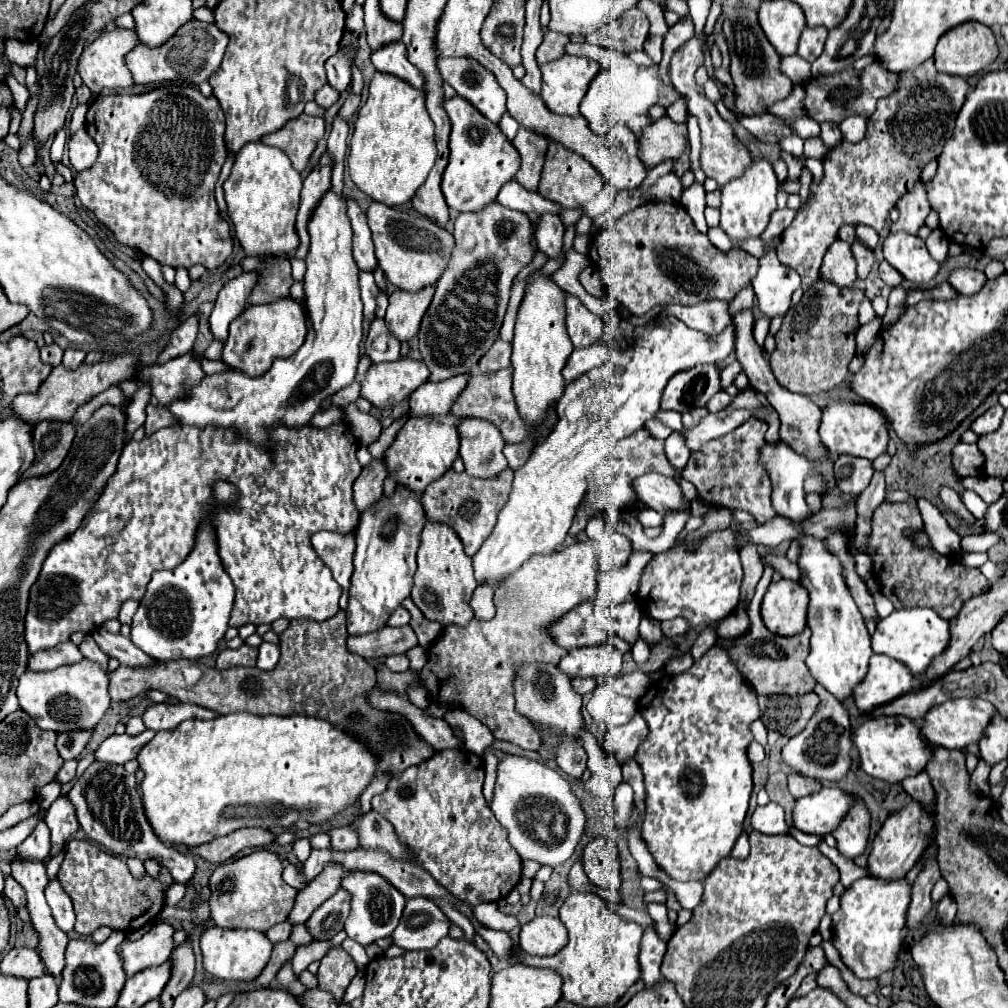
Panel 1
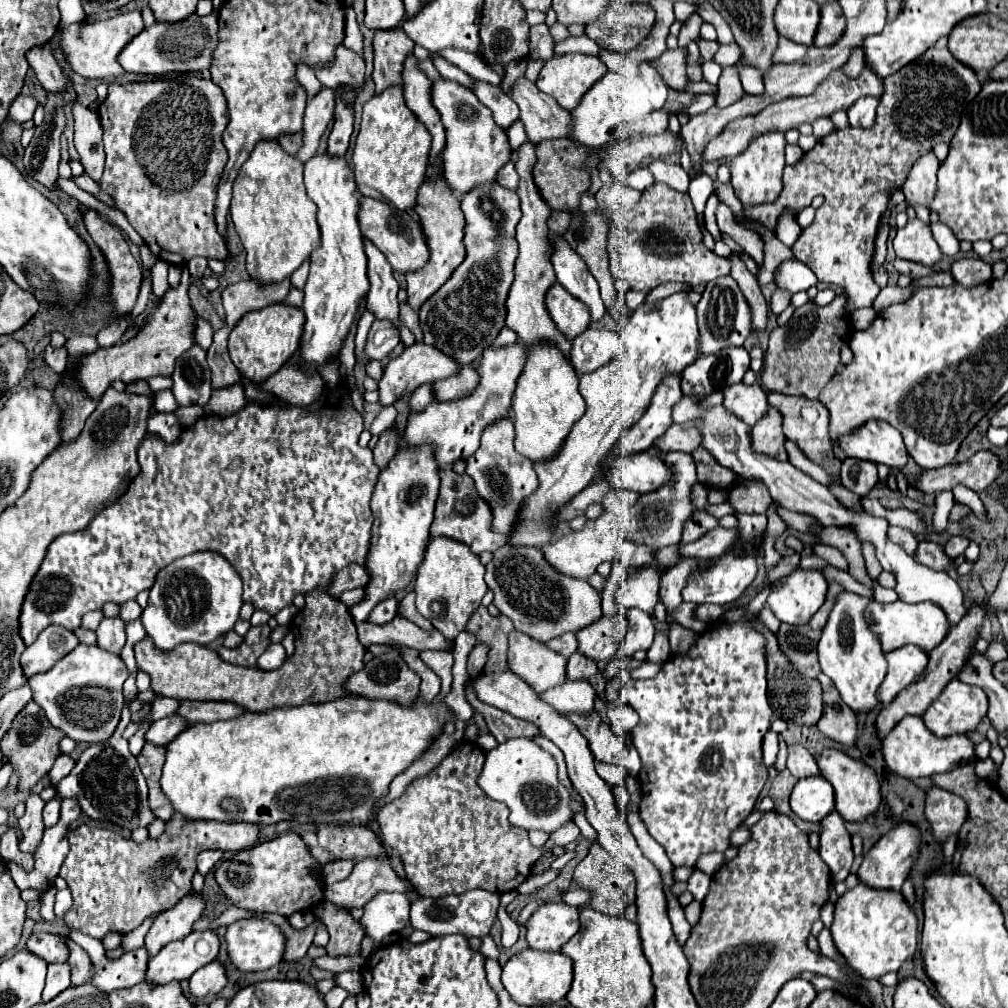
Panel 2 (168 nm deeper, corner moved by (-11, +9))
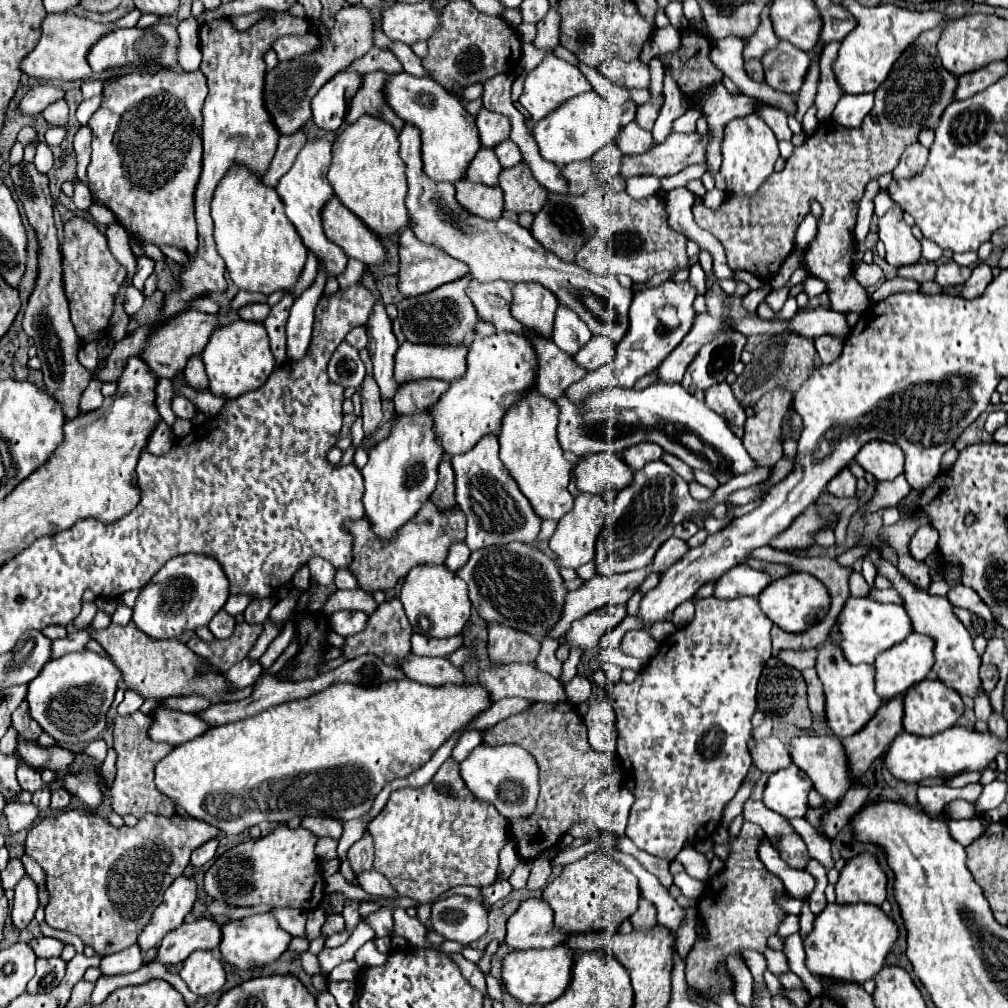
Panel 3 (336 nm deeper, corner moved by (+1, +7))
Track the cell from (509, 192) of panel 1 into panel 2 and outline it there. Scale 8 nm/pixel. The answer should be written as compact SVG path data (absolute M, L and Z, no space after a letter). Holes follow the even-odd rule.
M508 161L496 175L496 183L506 187L506 189L516 189L518 187L518 173L514 169L514 161Z

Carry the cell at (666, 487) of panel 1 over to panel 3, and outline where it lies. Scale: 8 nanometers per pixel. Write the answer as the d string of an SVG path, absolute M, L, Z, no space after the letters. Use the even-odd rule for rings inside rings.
M594 453L586 455L576 465L576 485L584 493L602 495L604 491L622 491L630 485L634 469L622 461L616 453Z

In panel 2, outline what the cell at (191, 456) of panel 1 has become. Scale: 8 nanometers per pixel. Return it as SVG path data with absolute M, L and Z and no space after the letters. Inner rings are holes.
M340 385L343 388L325 388L318 400L316 400L313 404L308 406L309 410L306 407L270 407L270 405L246 405L246 407L242 407L240 411L236 411L234 415L228 415L228 417L222 417L222 415L204 415L204 417L200 417L194 425L190 425L188 429L184 429L182 431L182 435L174 441L174 443L164 443L158 435L152 435L152 433L148 433L146 435L146 439L142 441L142 445L140 445L140 449L138 449L138 461L140 461L140 467L142 467L142 471L140 471L140 475L130 483L130 487L128 487L128 491L124 493L124 497L120 497L114 505L110 505L110 507L106 507L104 511L100 511L92 521L90 521L90 525L86 527L86 529L82 529L82 531L76 531L76 533L66 533L66 535L60 535L60 537L56 537L52 543L50 543L50 547L48 547L48 553L46 553L46 557L44 557L44 561L42 561L42 565L38 567L38 571L36 571L36 575L34 575L34 579L32 579L32 583L30 583L30 589L28 589L28 593L26 593L26 599L24 599L24 603L22 603L22 609L20 609L20 637L22 637L22 641L26 643L26 645L30 645L30 643L34 643L34 639L38 637L38 633L40 631L44 631L48 625L62 625L62 627L66 627L66 629L70 629L70 631L74 631L74 629L78 629L80 627L80 621L82 621L82 617L88 613L88 611L96 611L96 609L102 609L102 605L106 603L106 601L112 601L112 603L116 603L116 605L120 605L120 603L124 603L124 601L128 601L128 599L134 599L140 591L144 591L144 589L150 589L152 585L154 585L154 579L156 579L156 575L158 575L158 571L160 569L164 569L166 565L170 565L174 559L178 559L178 557L186 557L186 555L190 555L190 553L196 553L196 551L216 551L216 553L220 553L224 559L228 559L230 563L232 563L232 567L238 571L238 575L242 577L242 581L244 581L244 601L248 601L248 603L252 603L256 609L260 609L260 611L266 611L266 613L270 613L270 615L276 615L280 609L284 609L284 607L288 607L288 605L292 605L292 599L294 599L294 595L298 595L298 593L302 593L302 595L306 595L308 591L312 591L312 589L322 589L322 591L328 591L328 587L330 587L330 579L334 577L334 571L340 571L342 567L346 567L346 565L350 565L350 563L358 563L358 565L366 565L366 555L368 555L368 549L370 549L370 529L372 529L372 511L370 511L370 497L372 497L372 491L374 491L374 485L376 485L376 481L378 481L378 473L380 473L380 469L374 465L374 461L372 461L372 451L366 447L366 449L362 449L360 445L358 445L358 437L360 437L360 433L362 433L362 429L364 429L364 423L362 423L362 415L352 407L352 401L350 398L349 390Z

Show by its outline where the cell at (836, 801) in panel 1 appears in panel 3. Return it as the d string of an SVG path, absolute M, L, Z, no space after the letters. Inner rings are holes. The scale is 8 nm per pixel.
M790 765L788 769L770 775L764 791L764 805L786 819L804 817L810 809L808 795L812 789L814 785L806 773L802 773L796 765Z

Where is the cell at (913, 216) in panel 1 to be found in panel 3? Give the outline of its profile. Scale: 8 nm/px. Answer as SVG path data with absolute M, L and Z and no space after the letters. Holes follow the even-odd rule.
M914 143L902 153L900 163L892 171L892 177L894 179L912 179L924 169L926 161L928 161L928 149L922 147L920 143Z

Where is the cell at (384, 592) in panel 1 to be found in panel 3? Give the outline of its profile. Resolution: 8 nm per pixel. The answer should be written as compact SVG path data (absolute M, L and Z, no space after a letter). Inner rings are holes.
M428 411L416 415L400 415L392 433L376 443L368 451L368 463L362 469L364 477L364 509L370 529L374 535L386 543L390 543L402 525L410 521L430 499L438 481L438 463L442 461L442 449L436 443L432 431L432 417Z

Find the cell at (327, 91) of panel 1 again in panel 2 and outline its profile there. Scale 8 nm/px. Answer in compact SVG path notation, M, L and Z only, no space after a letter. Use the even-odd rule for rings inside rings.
M322 87L316 97L308 99L308 105L304 111L302 147L296 153L298 161L304 163L306 159L310 159L316 153L318 141L320 141L322 133L326 131L328 121L332 119L332 111L334 111L334 91L328 87Z

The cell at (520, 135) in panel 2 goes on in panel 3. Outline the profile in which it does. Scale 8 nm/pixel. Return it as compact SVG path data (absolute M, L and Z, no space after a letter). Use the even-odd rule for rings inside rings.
M512 139L502 141L502 145L496 145L494 153L496 153L502 167L514 167L522 159L522 153L520 153L518 145Z

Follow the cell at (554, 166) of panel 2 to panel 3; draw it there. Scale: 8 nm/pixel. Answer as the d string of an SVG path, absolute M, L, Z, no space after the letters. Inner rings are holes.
M526 161L514 165L514 169L502 169L500 187L504 191L504 209L514 213L538 213L542 205L546 205L548 189L542 187Z

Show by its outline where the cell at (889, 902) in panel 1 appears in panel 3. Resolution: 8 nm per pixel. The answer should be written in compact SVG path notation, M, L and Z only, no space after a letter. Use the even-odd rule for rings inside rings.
M834 901L828 903L824 911L816 917L814 929L804 941L806 967L812 975L826 977L830 981L852 981L862 985L882 971L886 957L896 941L898 925L880 907L866 903L838 905Z

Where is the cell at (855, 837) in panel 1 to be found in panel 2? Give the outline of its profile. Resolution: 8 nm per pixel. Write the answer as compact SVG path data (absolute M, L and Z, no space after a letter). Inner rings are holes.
M824 749L816 763L818 763L822 775L834 787L834 801L836 801L836 809L840 811L842 819L858 823L858 821L864 821L866 817L870 817L878 809L878 805L882 801L880 783L878 783L876 773L872 771L872 767L868 767L866 763L862 763L858 759L848 757L844 751L838 751L838 749Z

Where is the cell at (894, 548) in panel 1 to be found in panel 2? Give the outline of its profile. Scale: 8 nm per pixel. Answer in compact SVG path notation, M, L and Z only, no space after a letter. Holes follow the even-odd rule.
M920 543L914 559L920 561L922 565L934 567L936 571L942 571L948 565L954 565L954 561L948 559L948 555L944 553L944 549L938 543Z

